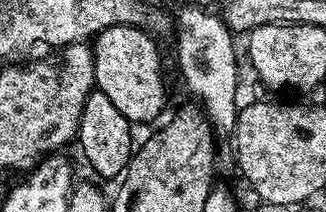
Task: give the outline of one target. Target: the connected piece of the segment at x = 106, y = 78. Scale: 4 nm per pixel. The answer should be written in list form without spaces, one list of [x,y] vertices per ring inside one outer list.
[[[134,25],[110,26],[101,33],[97,33],[94,38],[94,52],[96,54],[96,89],[106,95],[106,99],[110,99],[110,103],[114,103],[114,107],[118,107],[118,111],[122,111],[122,115],[126,115],[126,119],[133,123],[139,121],[152,121],[164,109],[164,77],[160,74],[160,53],[156,50],[156,45],[147,37],[143,28]]]

